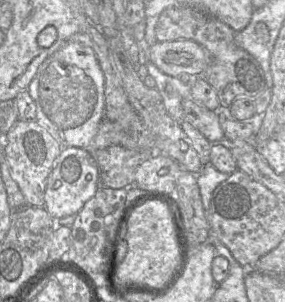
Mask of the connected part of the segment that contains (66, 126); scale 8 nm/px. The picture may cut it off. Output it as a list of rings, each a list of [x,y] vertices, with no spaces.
[[[85,32],[72,35],[39,67],[27,87],[36,105],[35,121],[59,143],[61,148],[76,147],[91,150],[104,116],[105,77]]]

